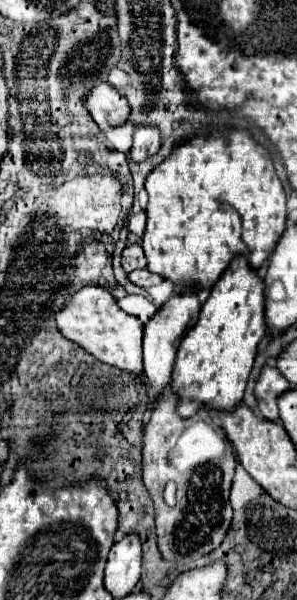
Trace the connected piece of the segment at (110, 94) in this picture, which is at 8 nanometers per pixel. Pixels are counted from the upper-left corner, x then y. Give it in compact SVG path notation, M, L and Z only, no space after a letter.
M106 82L94 86L94 90L88 94L86 108L102 130L126 124L130 114L130 106L124 94L120 94L116 88L112 88Z

